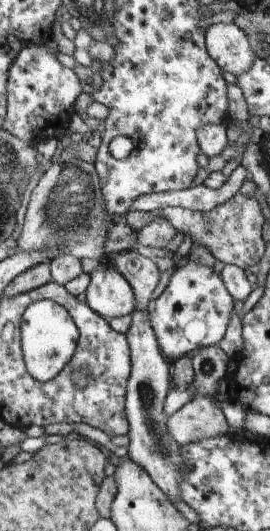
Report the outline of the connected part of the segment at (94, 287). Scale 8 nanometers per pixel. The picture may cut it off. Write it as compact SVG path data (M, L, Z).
M99 263L89 275L91 283L85 300L92 310L107 320L135 312L135 290L114 263Z

